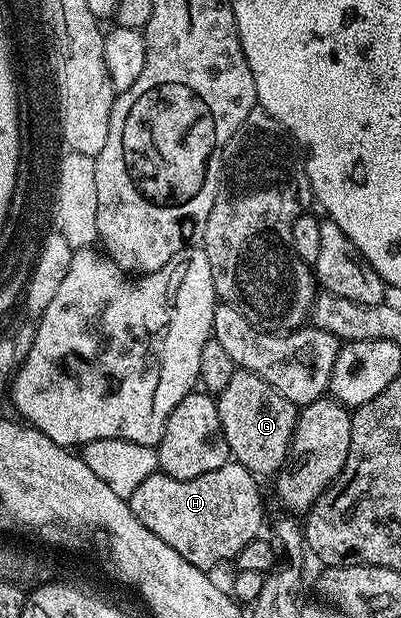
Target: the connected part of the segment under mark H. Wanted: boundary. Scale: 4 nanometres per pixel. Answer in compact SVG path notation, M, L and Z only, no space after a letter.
M228 460L221 468L213 468L213 472L205 472L205 476L193 480L177 480L162 472L150 474L129 501L133 516L153 536L161 536L189 564L211 572L218 562L230 563L245 544L260 537L263 494L259 491L259 482L240 462Z

